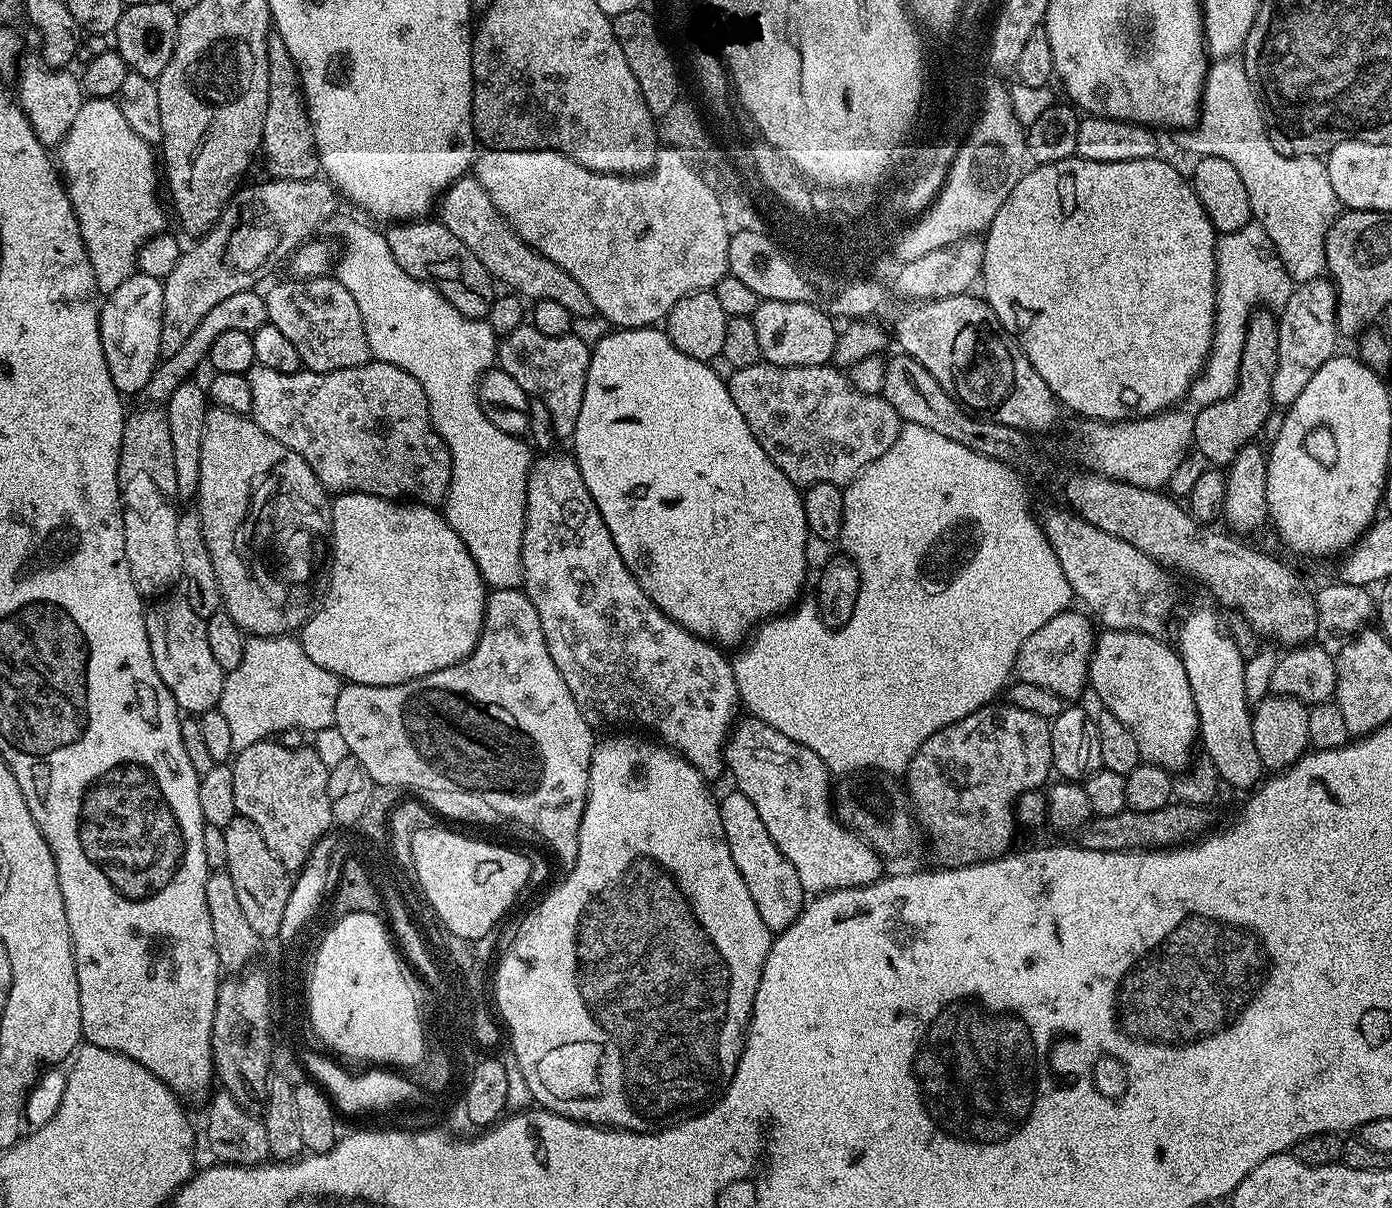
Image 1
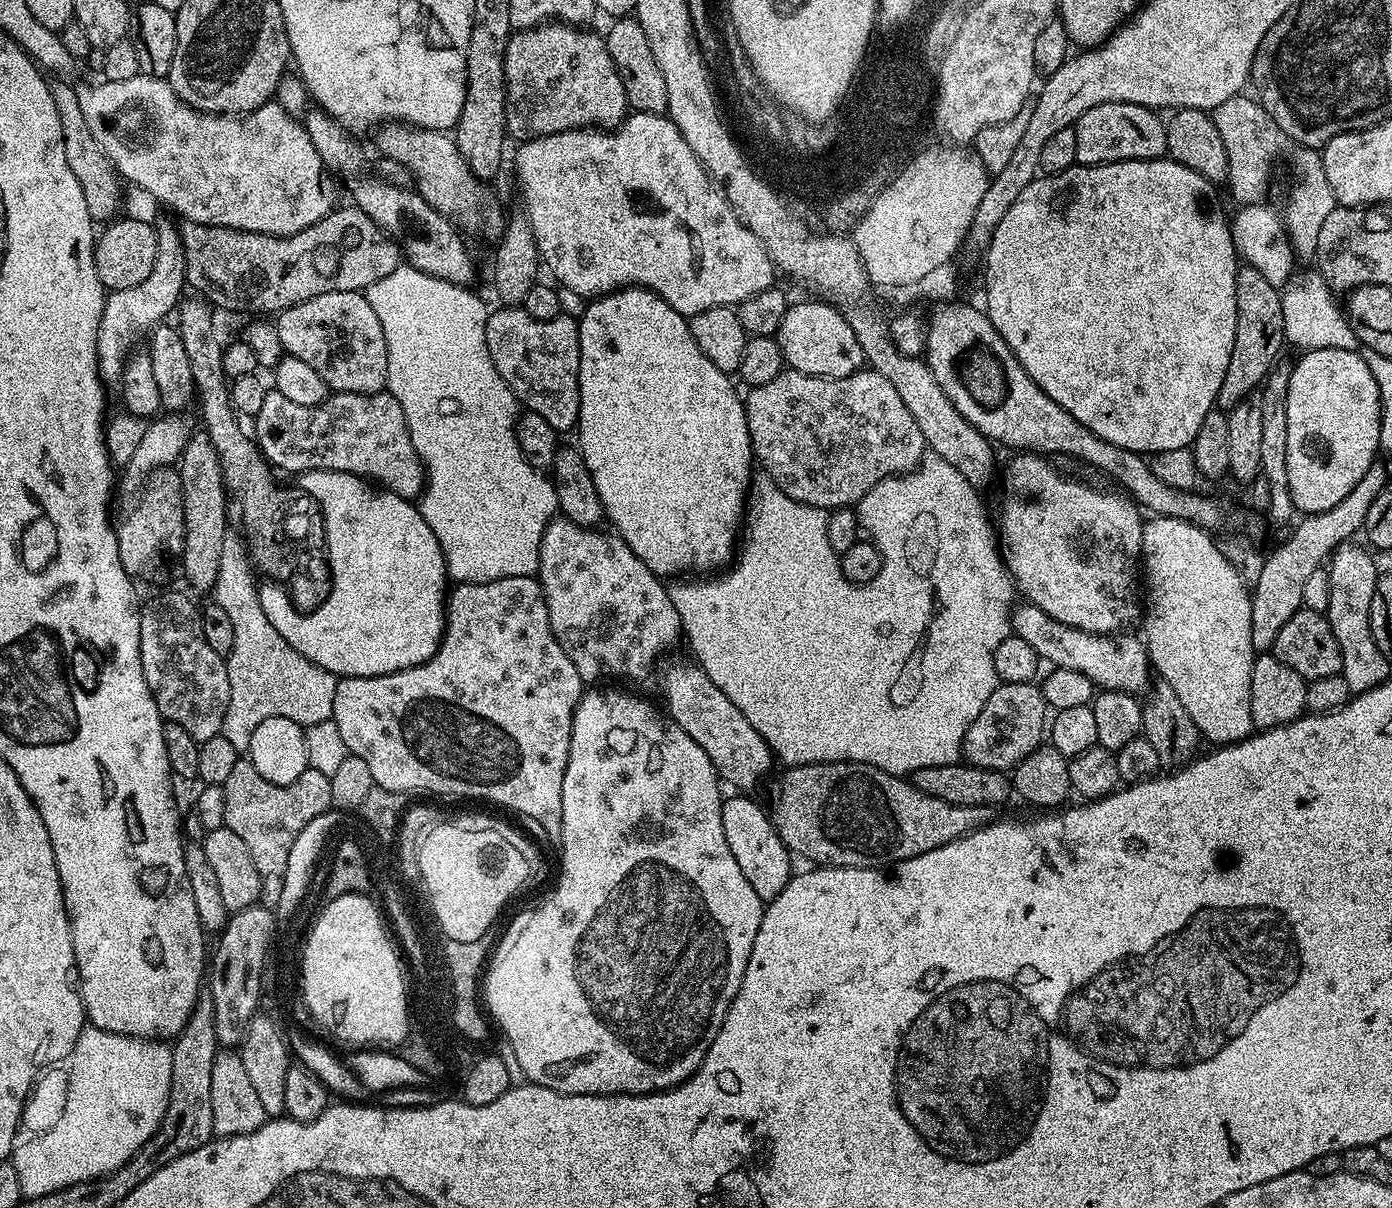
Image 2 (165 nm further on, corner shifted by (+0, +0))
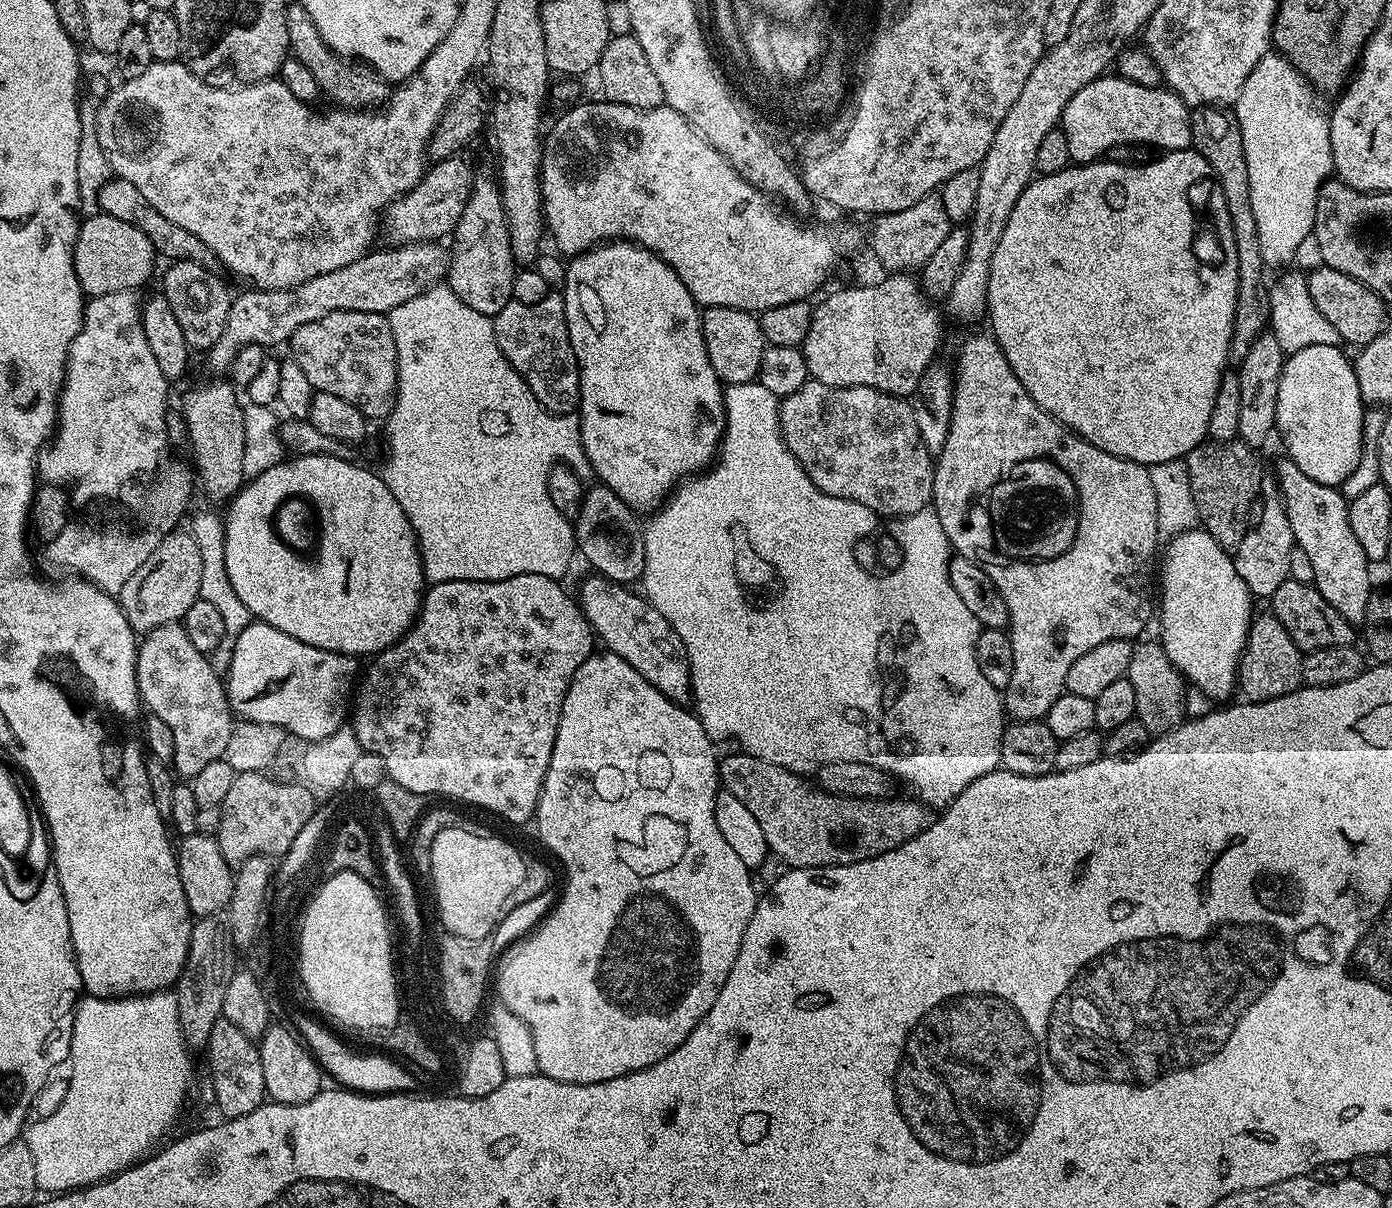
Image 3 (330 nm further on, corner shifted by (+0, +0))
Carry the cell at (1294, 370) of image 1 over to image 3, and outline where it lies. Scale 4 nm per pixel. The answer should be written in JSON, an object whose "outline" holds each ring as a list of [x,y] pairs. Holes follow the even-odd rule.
{"outline":[[[1264,478],[1260,486],[1262,499],[1258,504],[1260,521],[1253,523],[1248,532],[1241,538],[1241,542],[1234,549],[1234,559],[1238,578],[1246,582],[1246,586],[1252,591],[1253,597],[1271,598],[1274,590],[1282,586],[1282,582],[1289,579],[1290,550],[1296,547],[1294,530],[1290,530],[1290,518],[1286,518],[1286,506],[1280,497],[1280,489],[1272,478]]]}

